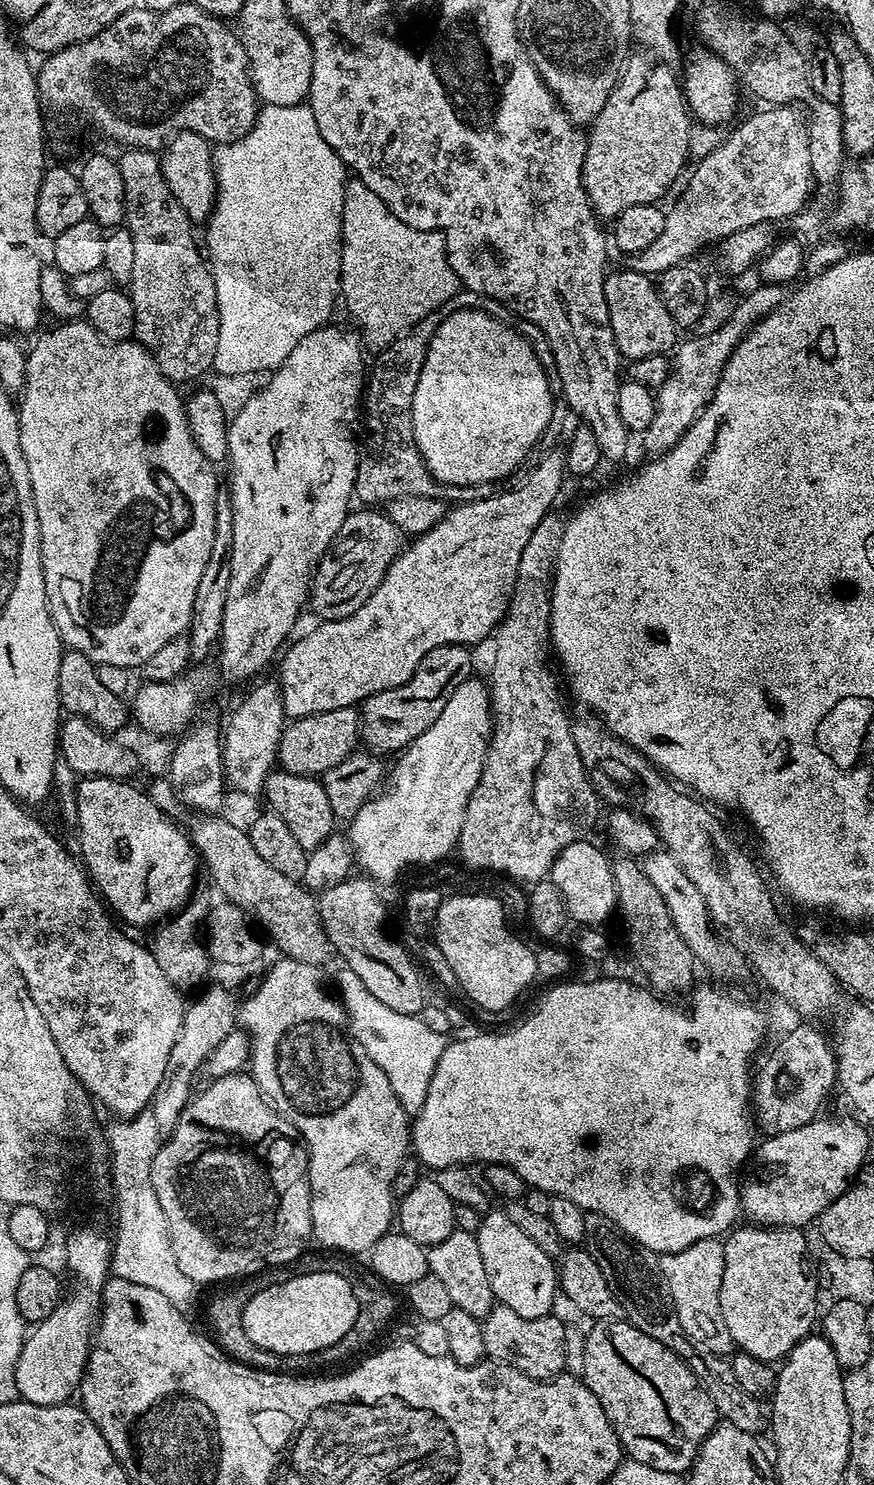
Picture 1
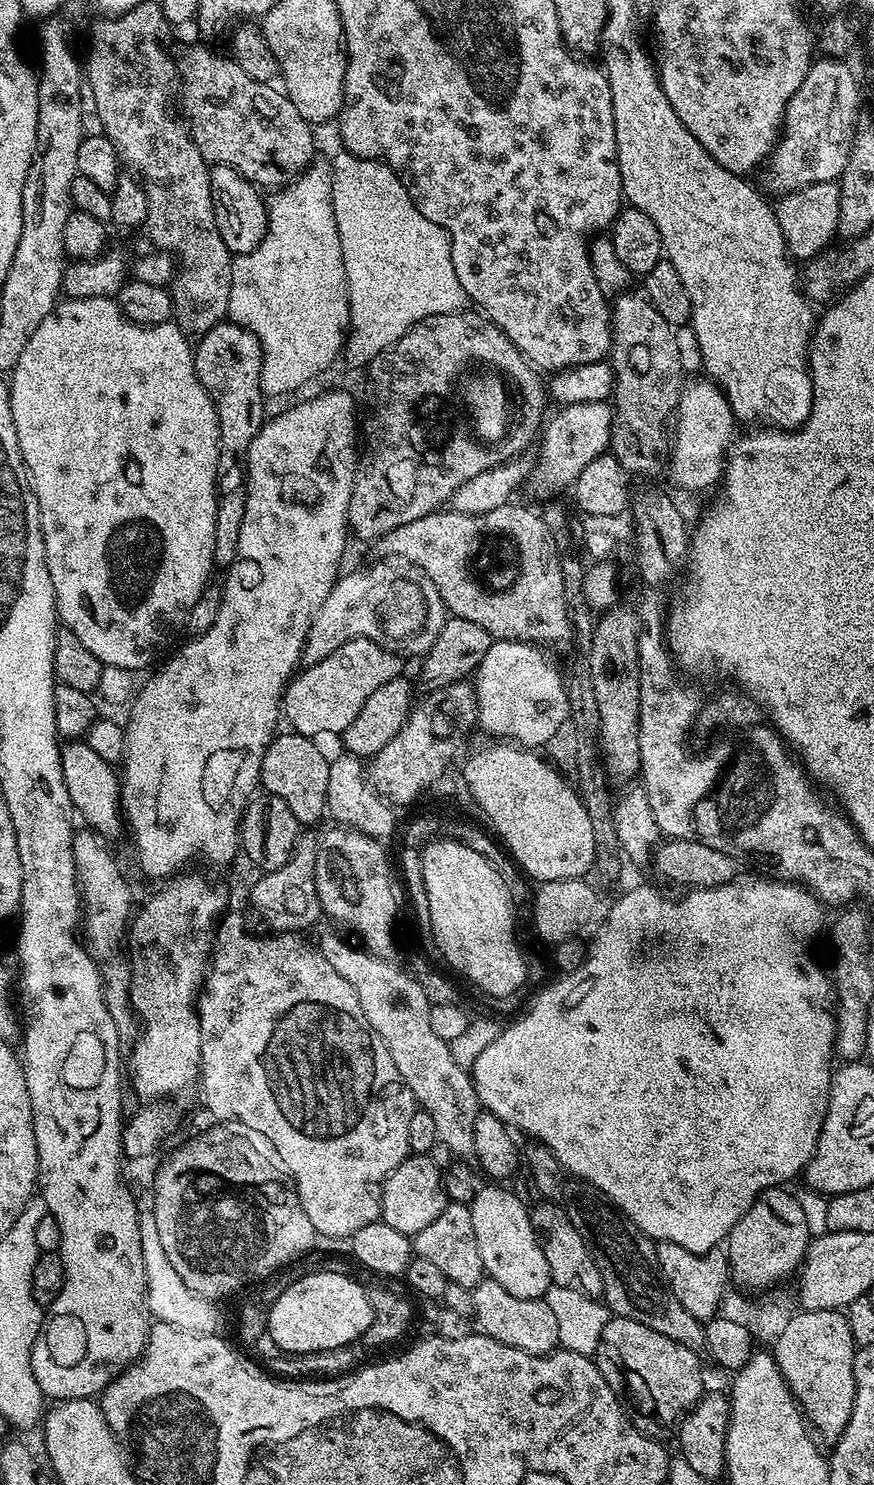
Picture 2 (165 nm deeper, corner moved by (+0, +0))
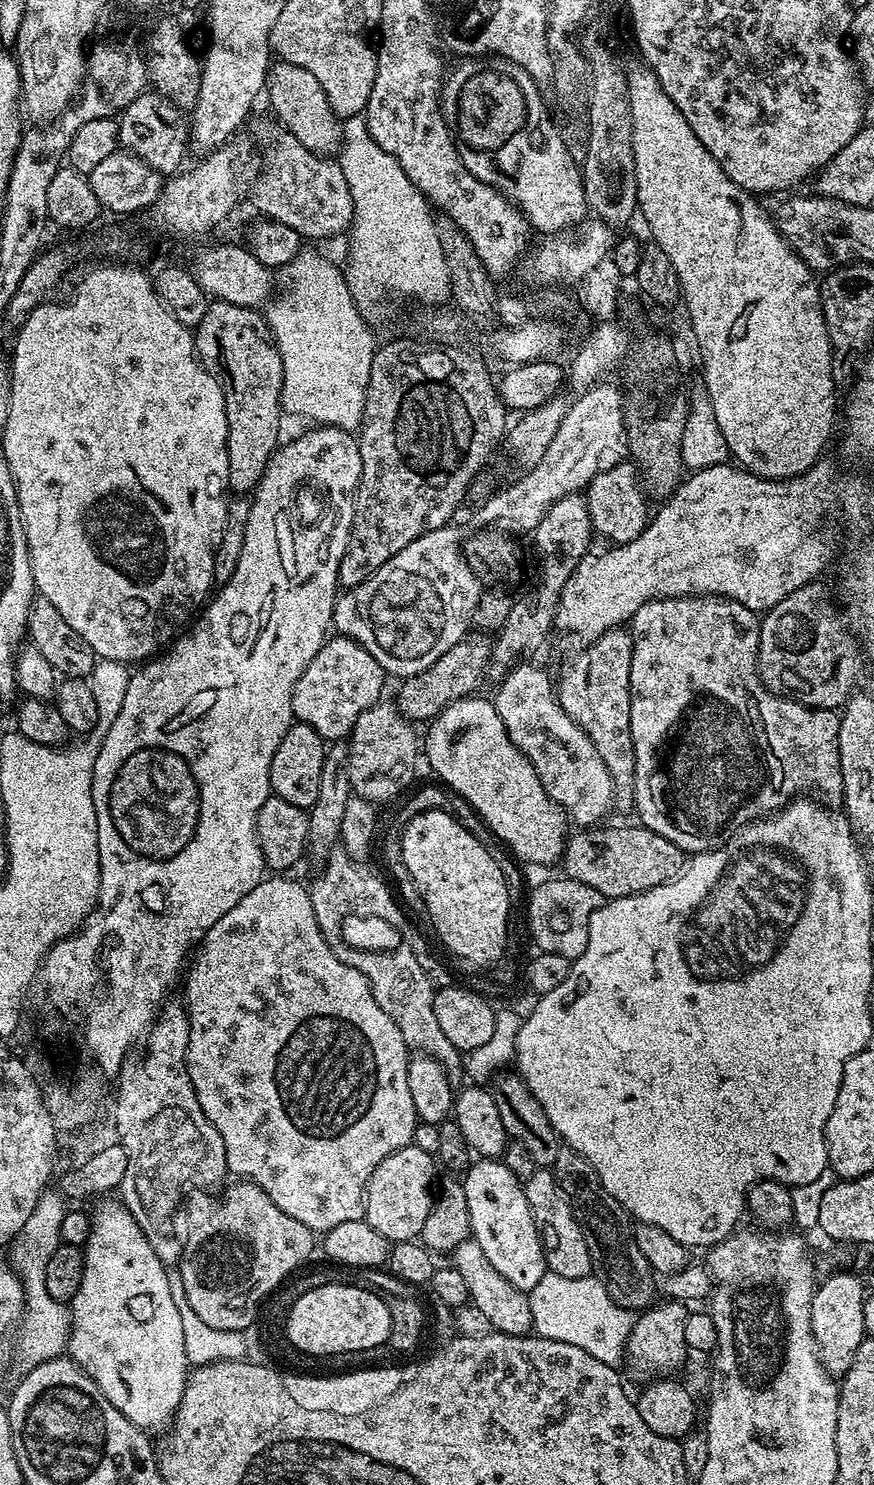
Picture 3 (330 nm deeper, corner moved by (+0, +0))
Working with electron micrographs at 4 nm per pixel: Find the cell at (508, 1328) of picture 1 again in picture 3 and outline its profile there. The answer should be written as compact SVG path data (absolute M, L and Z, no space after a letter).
M469 1238L453 1250L450 1253L450 1264L458 1270L458 1274L462 1274L469 1301L478 1306L482 1314L486 1314L486 1322L490 1327L507 1336L527 1336L533 1331L528 1293L518 1290L518 1286L510 1286L510 1282L506 1282L506 1278L494 1270L490 1258L486 1258L486 1253L476 1240Z

